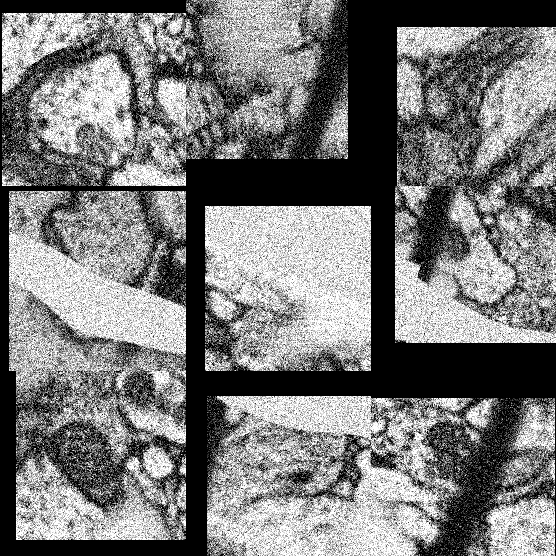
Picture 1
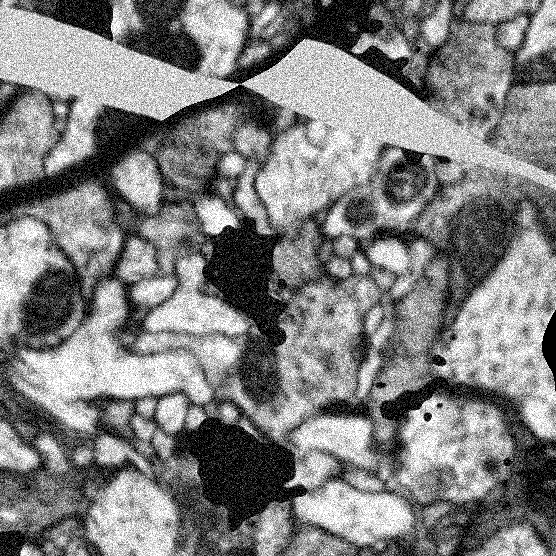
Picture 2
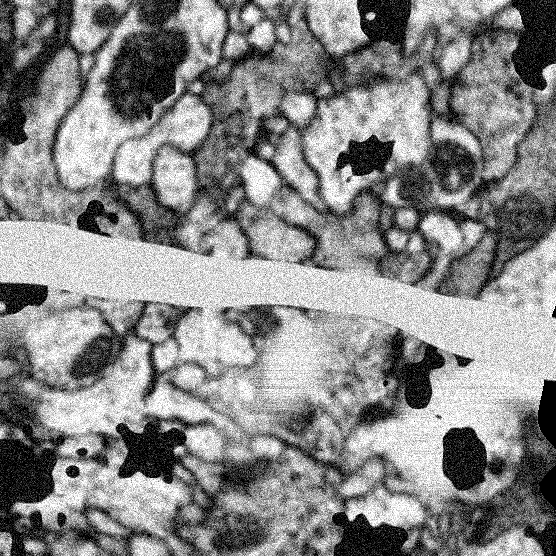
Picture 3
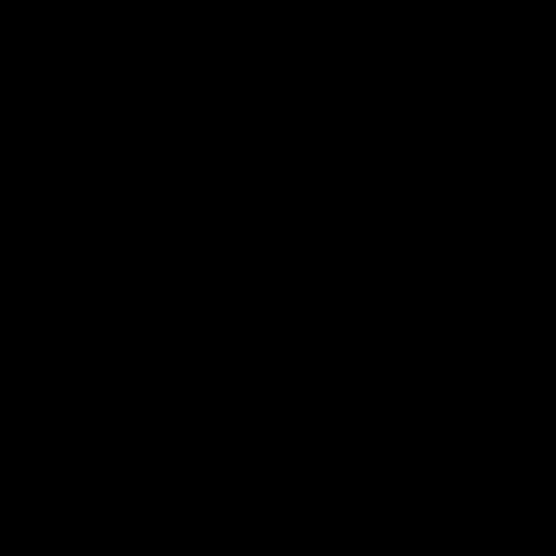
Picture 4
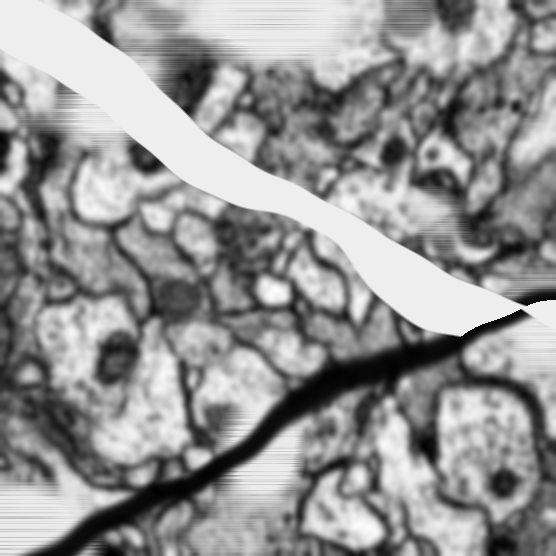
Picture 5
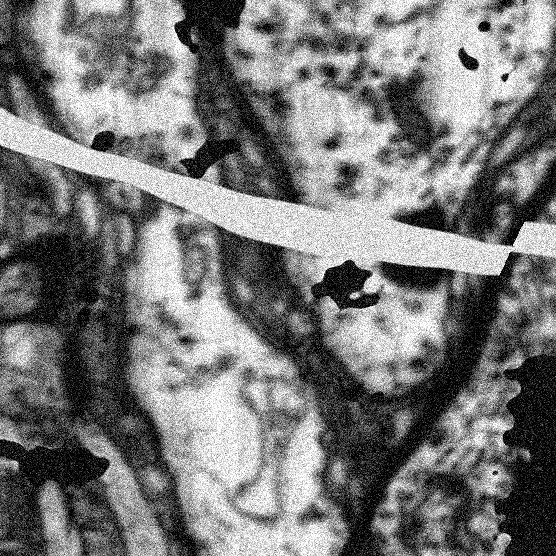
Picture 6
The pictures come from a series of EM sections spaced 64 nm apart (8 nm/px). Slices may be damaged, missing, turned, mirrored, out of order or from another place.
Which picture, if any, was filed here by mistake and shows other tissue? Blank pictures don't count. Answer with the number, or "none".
6

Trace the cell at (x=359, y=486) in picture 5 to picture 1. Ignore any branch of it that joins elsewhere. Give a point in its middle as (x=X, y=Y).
(x=410, y=521)

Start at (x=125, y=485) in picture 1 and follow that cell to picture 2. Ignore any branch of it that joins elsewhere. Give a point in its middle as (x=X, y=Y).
(x=410, y=328)

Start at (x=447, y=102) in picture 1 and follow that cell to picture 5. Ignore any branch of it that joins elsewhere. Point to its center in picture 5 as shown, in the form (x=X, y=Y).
(x=99, y=480)

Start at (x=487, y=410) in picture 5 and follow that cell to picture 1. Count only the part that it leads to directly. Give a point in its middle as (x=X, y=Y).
(x=89, y=112)

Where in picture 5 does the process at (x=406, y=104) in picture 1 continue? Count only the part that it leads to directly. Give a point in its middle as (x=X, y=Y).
(x=143, y=477)

